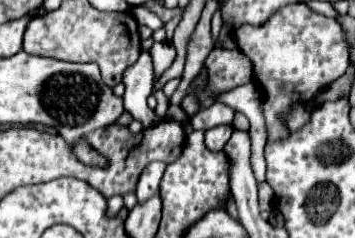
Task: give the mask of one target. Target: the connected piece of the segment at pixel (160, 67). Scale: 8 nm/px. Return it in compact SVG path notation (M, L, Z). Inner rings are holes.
M170 41L154 43L152 49L150 49L150 55L152 55L152 61L154 61L156 77L160 77L172 65L172 61L176 57L176 49L174 49L174 45L170 45Z

